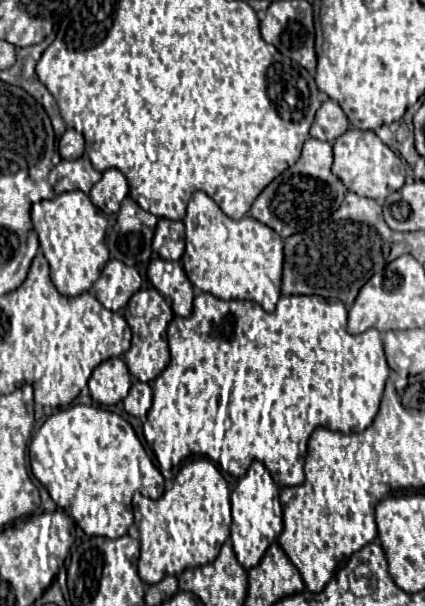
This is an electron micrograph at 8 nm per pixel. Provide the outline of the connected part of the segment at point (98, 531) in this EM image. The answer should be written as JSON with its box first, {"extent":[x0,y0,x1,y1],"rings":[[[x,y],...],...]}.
{"extent":[30,406,165,538],"rings":[[[72,406],[50,416],[32,438],[30,468],[52,500],[70,512],[90,536],[122,538],[134,524],[132,496],[136,492],[160,498],[165,479],[152,463],[132,426],[114,412],[96,406]]]}

